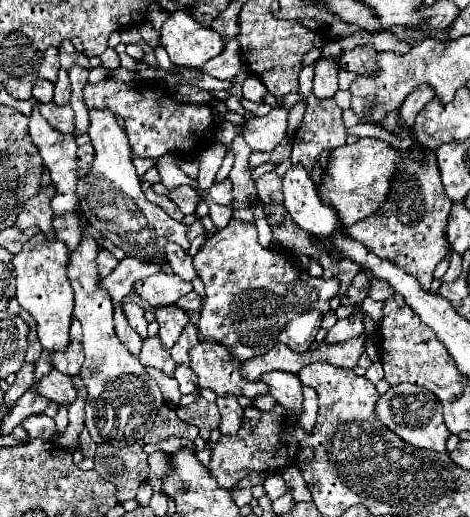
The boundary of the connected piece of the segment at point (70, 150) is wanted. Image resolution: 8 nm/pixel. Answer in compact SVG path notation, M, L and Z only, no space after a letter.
M33 109L33 115L29 117L29 135L33 139L33 143L37 145L41 157L43 157L43 163L45 167L51 171L51 181L57 189L53 201L51 201L51 209L55 215L61 215L63 211L71 211L75 213L79 209L79 195L77 195L77 163L79 163L79 157L77 157L77 143L75 143L75 137L73 135L63 135L59 131L55 131L43 117L37 109Z

